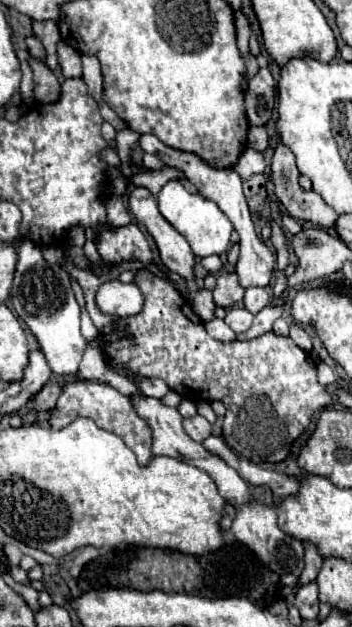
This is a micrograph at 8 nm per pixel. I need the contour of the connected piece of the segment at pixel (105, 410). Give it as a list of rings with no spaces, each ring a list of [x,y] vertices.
[[[99,381],[67,383],[59,401],[57,401],[57,407],[51,411],[51,427],[53,429],[67,427],[75,417],[89,417],[97,423],[97,427],[119,435],[125,441],[125,445],[137,453],[139,465],[149,465],[149,461],[153,457],[153,453],[151,453],[153,431],[151,431],[149,423],[135,413],[135,407],[127,395],[123,395],[117,389],[113,389],[111,385],[105,385]]]

